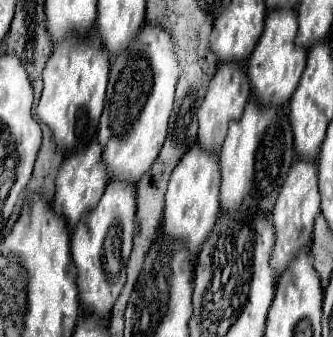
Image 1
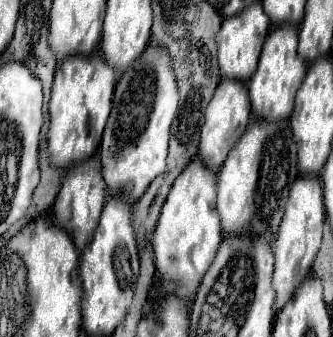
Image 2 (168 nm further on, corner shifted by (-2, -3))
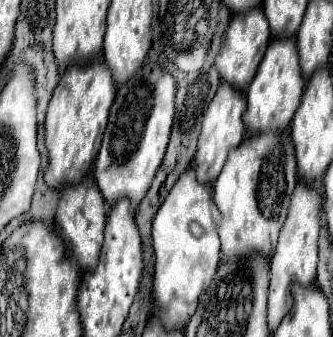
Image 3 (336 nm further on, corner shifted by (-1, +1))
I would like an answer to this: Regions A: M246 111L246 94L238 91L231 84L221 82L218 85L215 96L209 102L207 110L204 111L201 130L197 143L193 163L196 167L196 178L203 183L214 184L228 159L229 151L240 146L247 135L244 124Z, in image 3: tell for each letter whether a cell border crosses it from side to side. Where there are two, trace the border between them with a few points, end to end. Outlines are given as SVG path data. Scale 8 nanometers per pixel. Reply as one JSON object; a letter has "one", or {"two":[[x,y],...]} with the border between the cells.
{"A":"one"}

